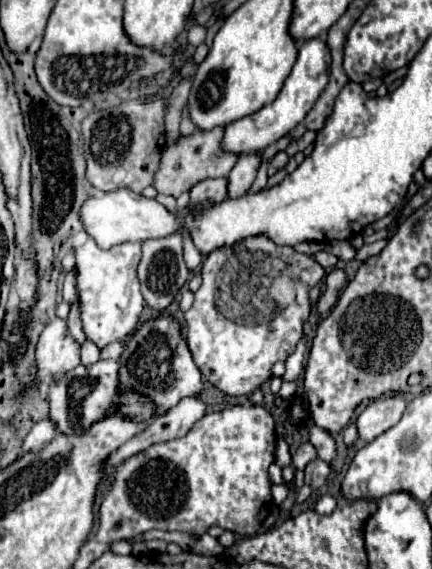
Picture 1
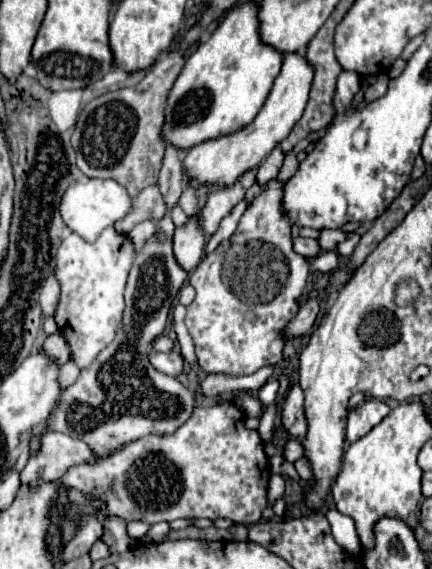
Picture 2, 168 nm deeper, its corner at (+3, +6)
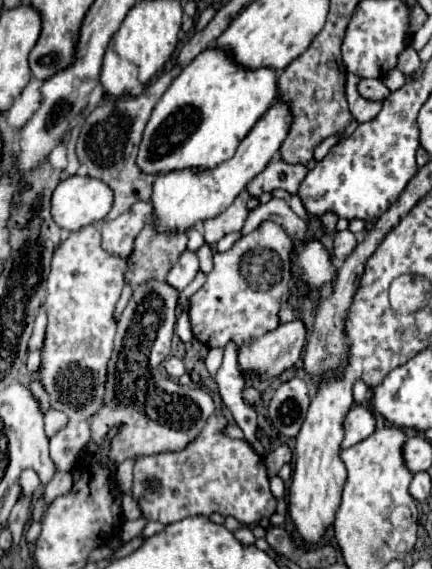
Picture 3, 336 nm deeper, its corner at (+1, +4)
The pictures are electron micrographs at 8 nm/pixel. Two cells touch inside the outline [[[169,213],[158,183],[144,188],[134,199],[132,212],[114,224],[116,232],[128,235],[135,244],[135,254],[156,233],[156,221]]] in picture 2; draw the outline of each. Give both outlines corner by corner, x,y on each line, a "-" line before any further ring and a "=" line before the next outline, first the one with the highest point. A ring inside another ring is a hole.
158,183
152,184
150,187
144,188
142,192
134,199
132,204
132,212
128,213
127,217
114,224
116,232
123,235
128,235
135,225
152,219
156,222
161,217
169,213
167,204
163,199
=
146,219
131,229
128,236
135,244
135,254
139,252
143,247
143,244
156,233
156,229
156,222
152,221
152,219

